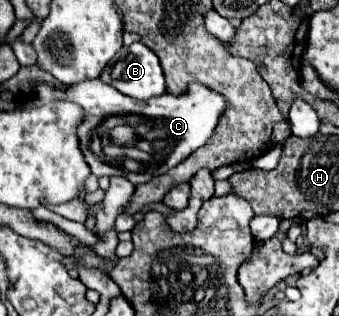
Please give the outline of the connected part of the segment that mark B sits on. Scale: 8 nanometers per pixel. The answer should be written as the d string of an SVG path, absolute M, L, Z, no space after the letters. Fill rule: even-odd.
M142 42L124 46L110 60L100 80L136 100L148 100L160 96L162 92L166 94L166 82L160 60Z

